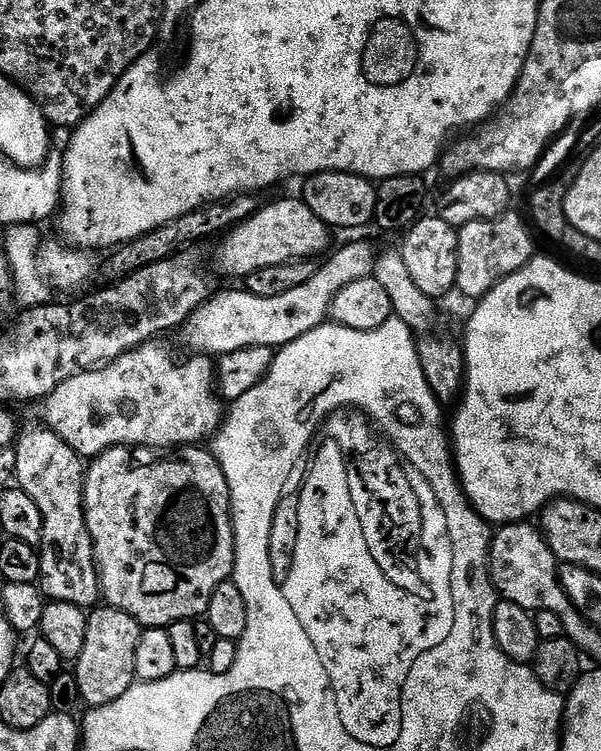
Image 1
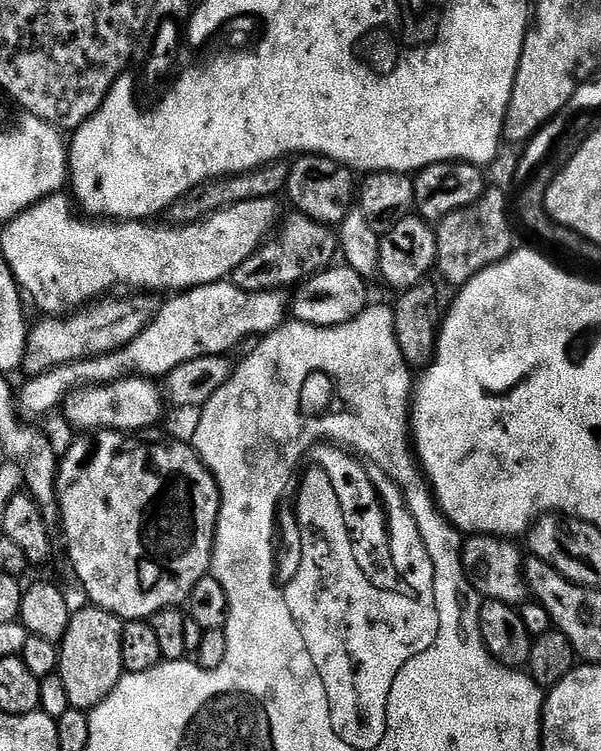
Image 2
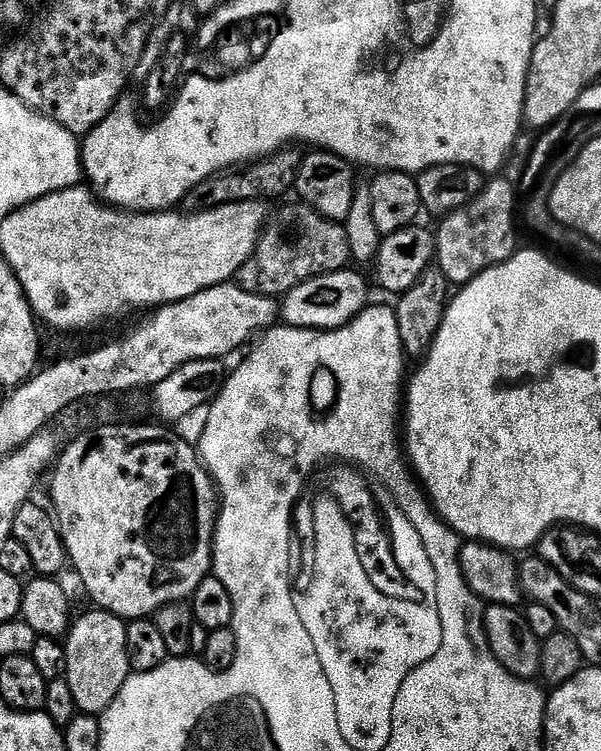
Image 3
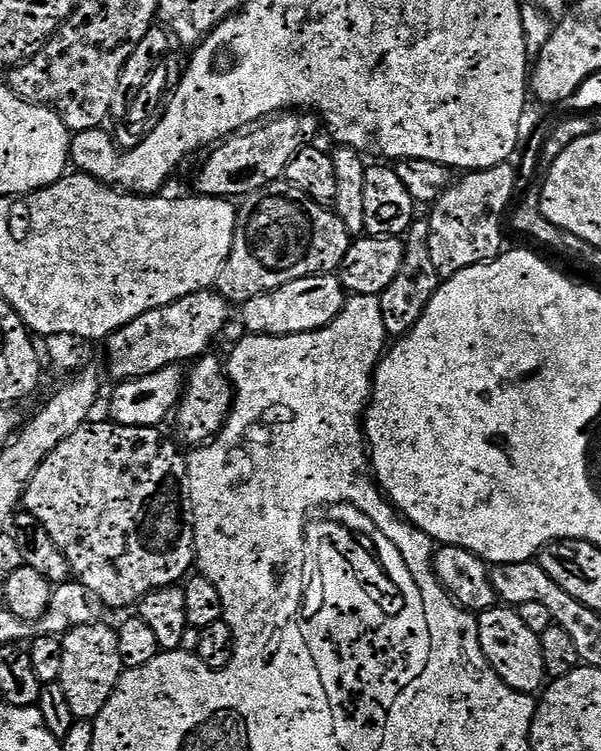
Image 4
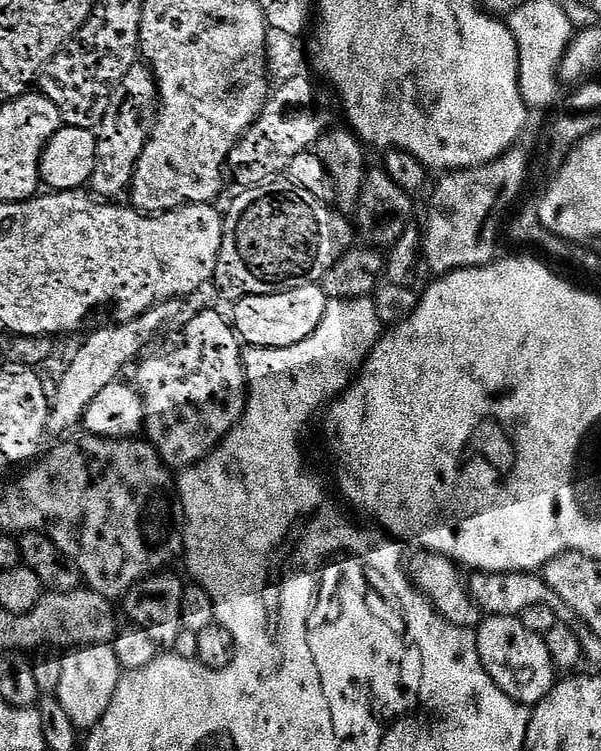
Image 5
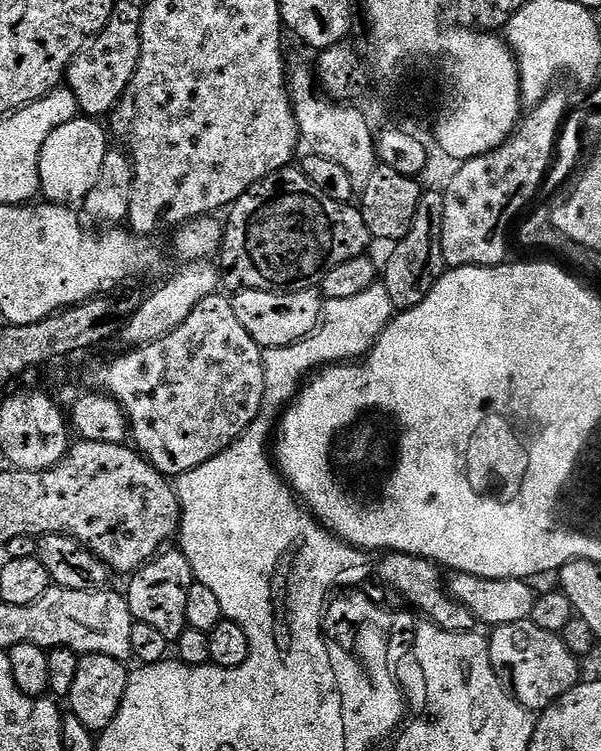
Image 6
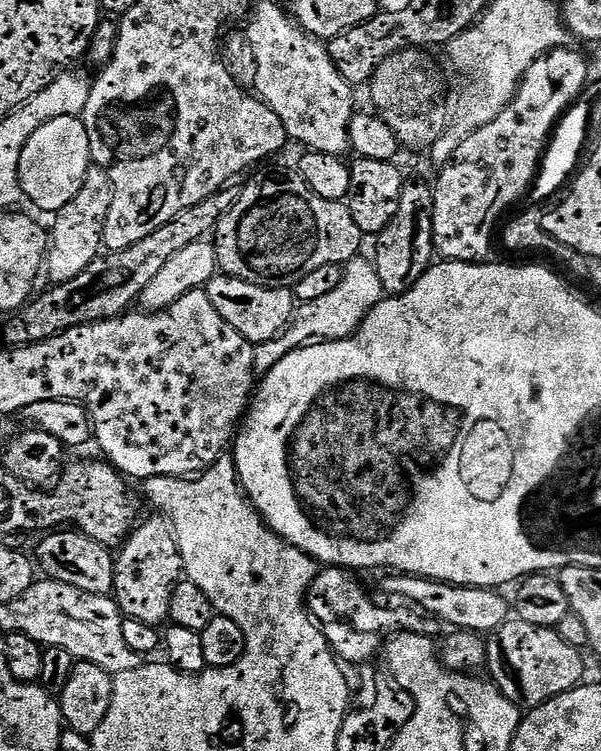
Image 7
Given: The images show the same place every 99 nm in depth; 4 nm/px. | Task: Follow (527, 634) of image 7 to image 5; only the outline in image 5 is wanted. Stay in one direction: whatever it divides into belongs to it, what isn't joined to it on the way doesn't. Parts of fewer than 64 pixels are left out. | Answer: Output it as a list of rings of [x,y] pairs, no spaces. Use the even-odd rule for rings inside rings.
[[[485,615],[475,629],[478,654],[486,674],[506,695],[525,706],[539,704],[558,683],[558,669],[552,664],[543,636],[526,630],[515,616]]]

